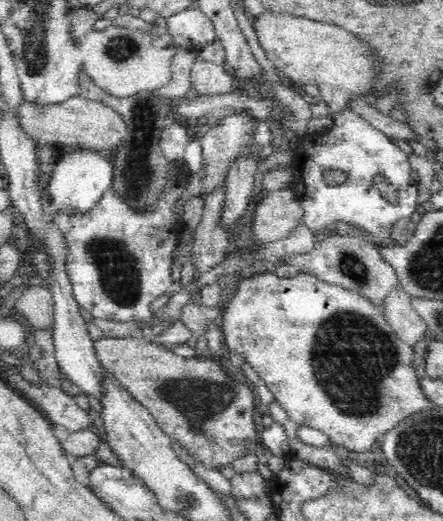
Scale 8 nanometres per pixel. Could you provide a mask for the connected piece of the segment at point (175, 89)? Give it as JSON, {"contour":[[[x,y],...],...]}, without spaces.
{"contour":[[[177,47],[170,64],[170,82],[166,86],[155,90],[154,96],[169,99],[184,98],[184,95],[188,94],[188,90],[193,86],[191,83],[191,70],[198,57],[198,49],[190,51],[186,48]]]}

